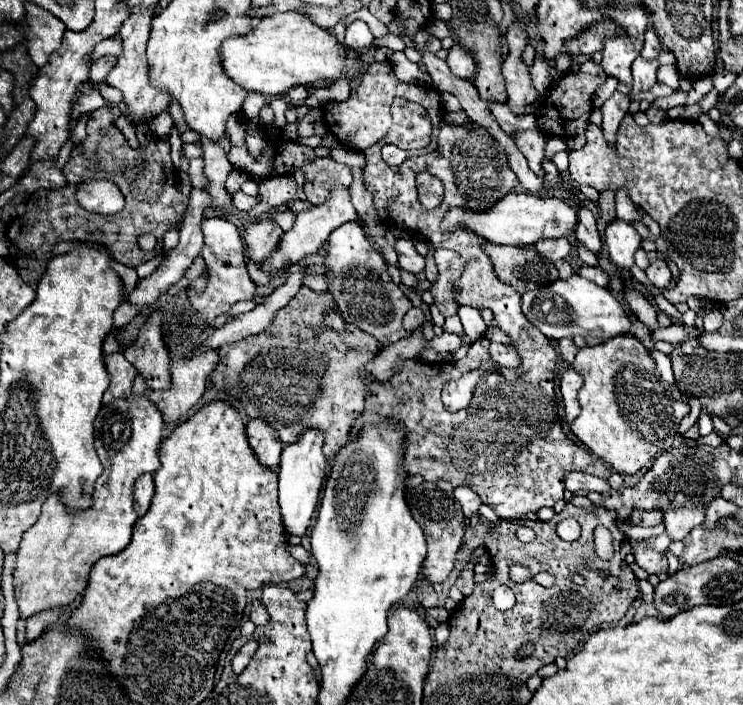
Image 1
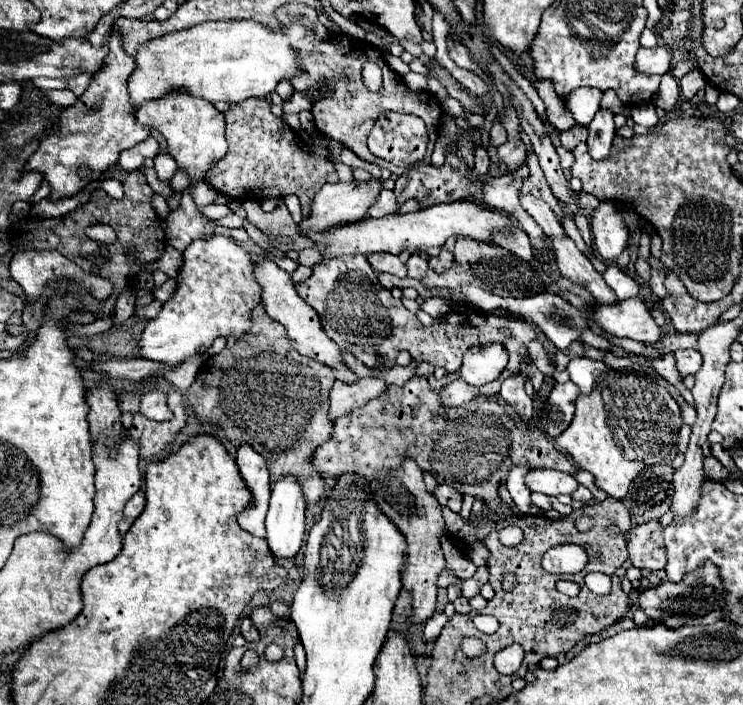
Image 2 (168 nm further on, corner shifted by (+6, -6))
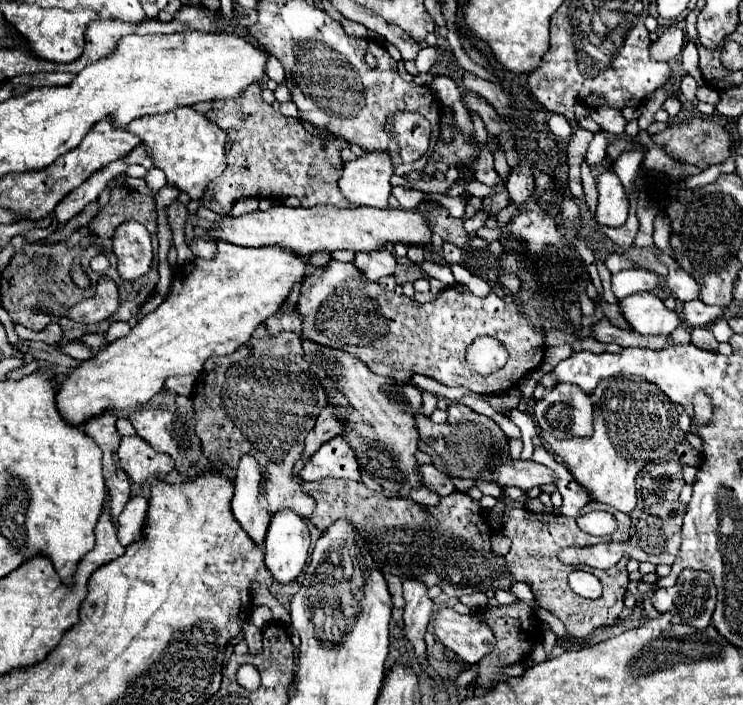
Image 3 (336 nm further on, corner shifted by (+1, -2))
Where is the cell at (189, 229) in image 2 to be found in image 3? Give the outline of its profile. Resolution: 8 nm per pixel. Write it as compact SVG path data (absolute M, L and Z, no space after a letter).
M196 237L196 239L192 239L190 249L192 249L194 257L198 257L198 259L212 259L216 255L216 241L212 241L208 237Z

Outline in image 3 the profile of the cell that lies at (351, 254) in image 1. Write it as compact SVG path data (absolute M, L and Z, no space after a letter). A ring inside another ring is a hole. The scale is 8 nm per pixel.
M330 259L326 267L314 269L314 273L306 275L300 289L300 299L296 303L296 311L302 317L302 337L324 345L332 349L342 349L356 359L364 361L374 373L392 377L396 381L410 381L414 373L432 377L448 387L464 387L476 393L506 393L512 387L518 385L518 381L532 369L536 369L544 359L544 335L536 331L536 327L542 327L542 321L538 319L536 311L530 305L526 307L526 319L518 315L516 305L510 301L500 299L494 291L486 297L474 295L466 285L452 285L446 287L442 293L438 293L430 303L416 303L408 299L406 295L396 295L384 291L380 285L370 283L356 267L354 263L340 263L336 259ZM490 335L498 339L508 351L510 357L508 363L490 375L478 375L468 369L466 365L466 349L476 337Z

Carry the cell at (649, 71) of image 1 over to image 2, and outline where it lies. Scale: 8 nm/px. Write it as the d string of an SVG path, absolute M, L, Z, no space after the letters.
M659 43L653 49L641 47L637 51L635 67L637 67L637 71L641 71L645 75L651 75L651 73L663 75L663 73L667 73L671 69L671 47L665 47L663 43Z

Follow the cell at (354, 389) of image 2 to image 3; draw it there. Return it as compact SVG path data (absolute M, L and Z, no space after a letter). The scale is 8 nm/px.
M326 407L320 411L312 431L306 435L306 443L304 443L304 451L302 451L302 463L298 463L298 469L294 469L294 471L300 473L302 465L322 447L322 443L326 443L332 437L342 433L342 419L336 417L336 413L340 413L340 411L342 409L338 409L338 407Z

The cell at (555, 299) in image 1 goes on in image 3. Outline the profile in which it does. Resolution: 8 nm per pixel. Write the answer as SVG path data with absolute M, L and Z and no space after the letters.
M636 293L620 301L622 313L634 331L640 335L670 335L678 325L680 317L652 293Z

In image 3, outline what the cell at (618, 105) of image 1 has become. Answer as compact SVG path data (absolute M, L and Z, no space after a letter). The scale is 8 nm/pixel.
M600 131L594 135L590 147L588 147L588 153L586 153L586 163L590 167L600 167L602 161L606 159L606 147L608 147L608 139L606 139L606 133Z

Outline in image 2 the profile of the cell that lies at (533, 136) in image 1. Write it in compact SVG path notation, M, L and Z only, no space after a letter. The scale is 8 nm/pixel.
M495 121L495 125L493 125L489 135L491 135L491 147L499 147L499 145L503 145L507 141L507 131L499 121Z

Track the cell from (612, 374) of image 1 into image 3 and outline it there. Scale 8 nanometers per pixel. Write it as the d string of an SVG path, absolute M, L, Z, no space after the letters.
M606 379L592 393L592 401L592 437L558 441L545 431L541 431L541 437L546 445L550 445L550 451L562 459L572 477L588 491L592 501L610 505L622 513L632 513L636 507L634 479L638 471L654 459L670 457L676 445L684 443L686 433L678 429L676 405L662 391L658 391L658 387L644 379Z

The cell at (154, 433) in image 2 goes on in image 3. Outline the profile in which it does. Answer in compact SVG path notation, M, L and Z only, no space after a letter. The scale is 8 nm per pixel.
M122 437L120 449L118 449L118 461L120 467L130 475L130 481L136 485L146 483L148 479L168 475L174 467L174 461L168 455L156 453L142 437Z

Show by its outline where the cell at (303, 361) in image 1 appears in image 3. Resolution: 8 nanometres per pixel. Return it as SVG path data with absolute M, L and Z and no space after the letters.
M258 325L254 335L250 337L250 343L244 343L232 355L212 357L206 361L206 367L196 379L192 401L196 411L196 435L202 441L206 459L210 463L220 461L230 469L238 467L238 459L242 455L258 459L258 465L262 467L262 493L266 493L270 515L290 507L292 511L298 511L302 519L310 519L316 503L302 491L300 483L294 483L296 475L292 473L292 467L302 455L304 439L314 427L318 413L326 407L326 391L322 387L316 387L308 373L300 337L296 333L280 333L278 337L270 337L266 333L266 327Z

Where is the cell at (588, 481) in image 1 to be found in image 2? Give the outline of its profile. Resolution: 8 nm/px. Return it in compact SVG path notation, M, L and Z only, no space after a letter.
M533 469L527 473L525 483L531 491L547 493L547 495L561 495L561 493L571 493L577 489L577 479L569 473L561 471L551 471L551 469Z

